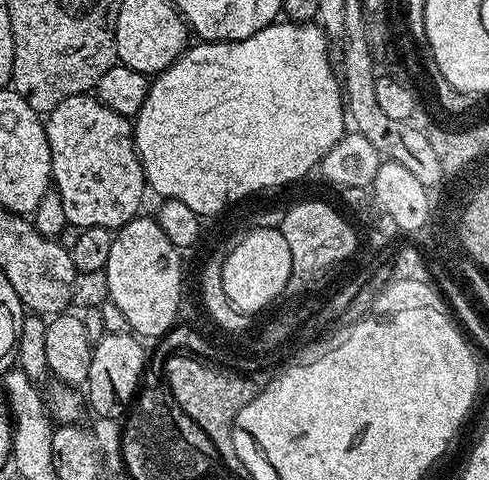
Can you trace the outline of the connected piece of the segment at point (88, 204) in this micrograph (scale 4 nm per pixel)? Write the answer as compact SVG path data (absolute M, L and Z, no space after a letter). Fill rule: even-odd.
M80 93L71 95L71 99L63 99L63 103L44 118L44 123L47 143L51 147L52 184L59 191L59 199L63 199L63 215L67 215L69 224L80 230L103 227L116 231L142 212L141 200L147 194L147 186L137 144L133 142L133 121L130 118L111 111L111 107L98 101L96 96Z

